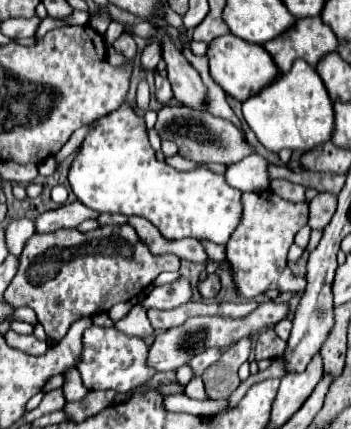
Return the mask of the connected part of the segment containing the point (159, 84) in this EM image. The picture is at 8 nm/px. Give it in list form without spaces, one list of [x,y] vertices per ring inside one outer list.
[[[155,70],[154,83],[154,96],[156,96],[156,100],[158,100],[162,106],[166,106],[166,104],[168,104],[168,102],[174,98],[174,94],[172,94],[172,88],[170,88],[170,82],[168,82],[168,78],[162,78],[159,72]]]

